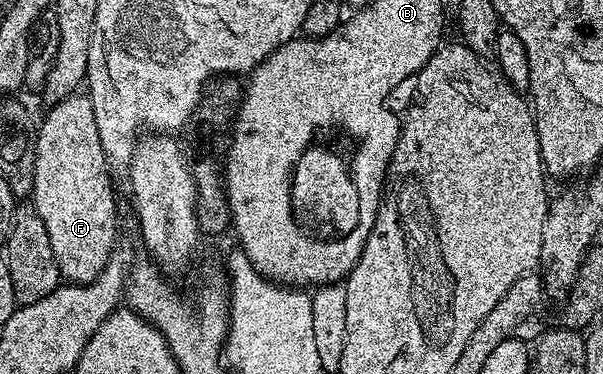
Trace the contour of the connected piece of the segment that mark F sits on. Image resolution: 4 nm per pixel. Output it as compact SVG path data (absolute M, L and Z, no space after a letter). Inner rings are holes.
M74 93L65 99L52 104L48 108L49 112L45 115L45 120L40 120L37 128L37 144L35 145L35 185L33 186L33 194L31 202L38 211L39 217L46 227L47 237L51 241L51 250L54 254L55 265L58 267L60 278L65 283L94 283L99 277L99 273L103 273L103 269L107 265L107 261L115 253L113 247L117 243L117 205L113 201L113 185L109 181L110 164L107 162L103 153L103 145L99 141L99 129L95 129L95 109L91 105L88 94Z

